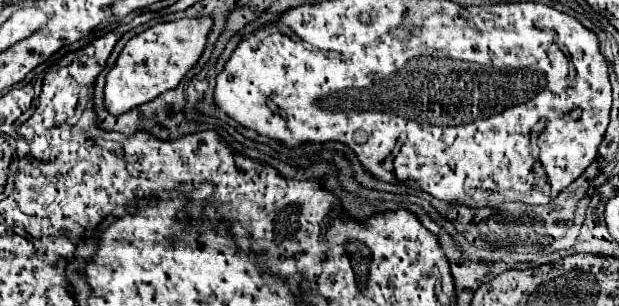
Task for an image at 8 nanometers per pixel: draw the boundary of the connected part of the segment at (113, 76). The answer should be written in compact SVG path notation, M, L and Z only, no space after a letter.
M212 17L198 19L176 19L168 23L158 23L138 35L134 35L116 59L116 67L106 77L104 99L114 115L120 115L132 107L148 103L158 95L176 89L186 73L200 61L208 33L214 27Z

